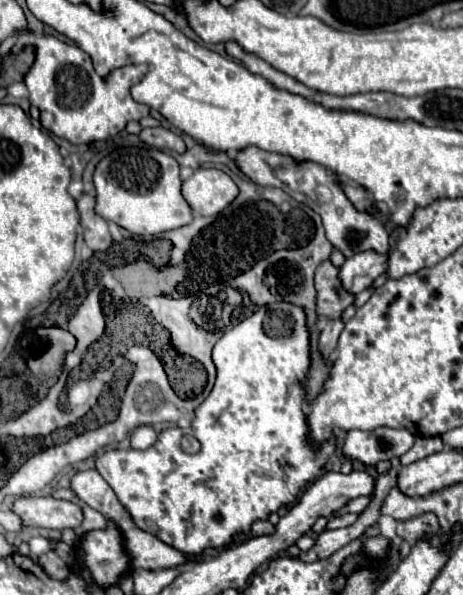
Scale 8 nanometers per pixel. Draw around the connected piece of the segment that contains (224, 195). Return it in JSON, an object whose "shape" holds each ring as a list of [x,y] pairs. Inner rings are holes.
{"shape":[[[199,168],[183,182],[183,196],[195,214],[211,216],[223,212],[239,196],[239,188],[223,170]]]}

